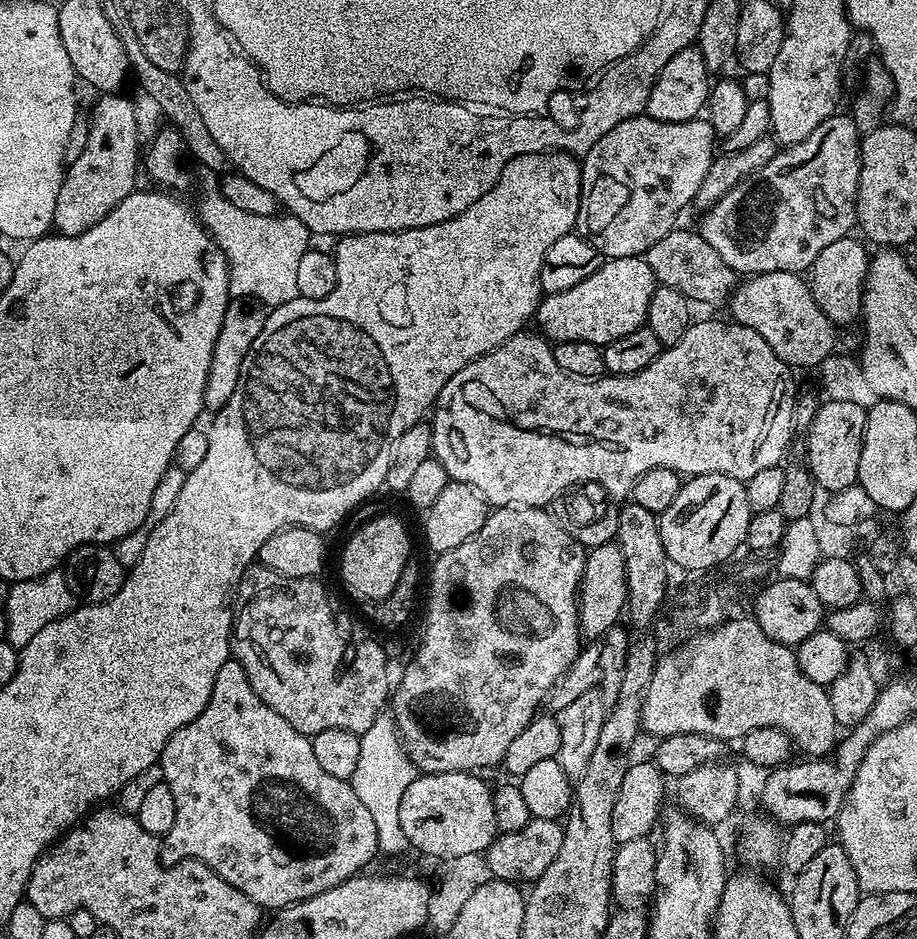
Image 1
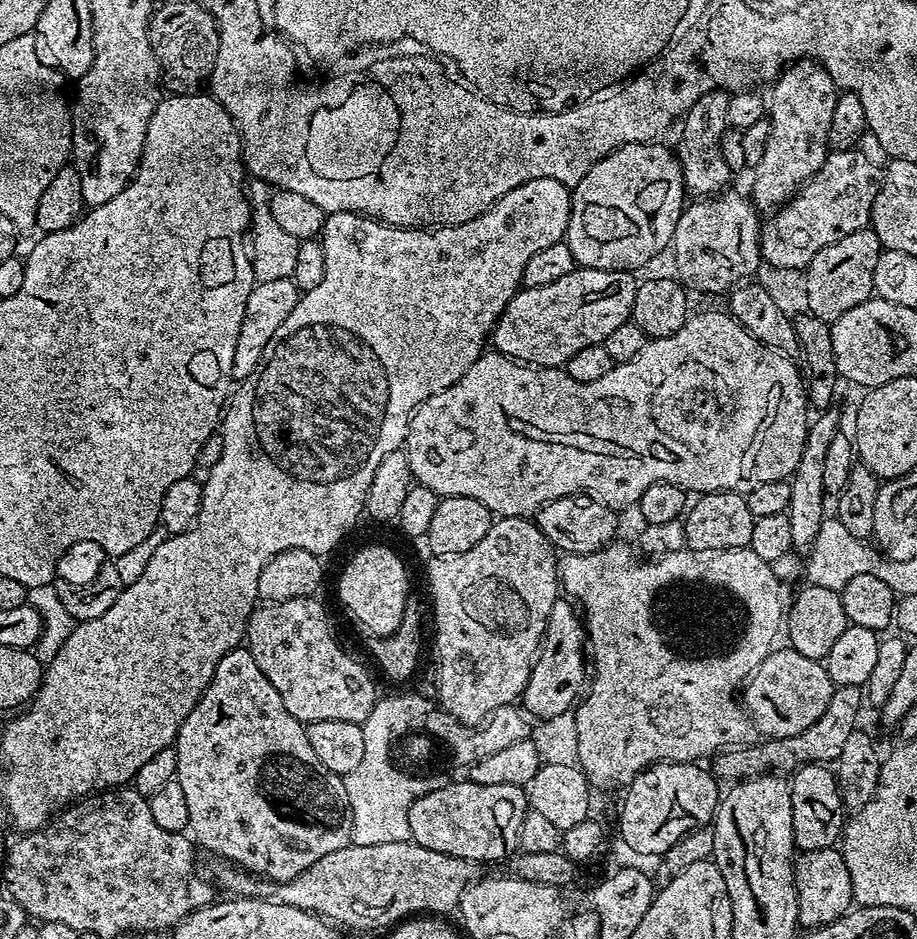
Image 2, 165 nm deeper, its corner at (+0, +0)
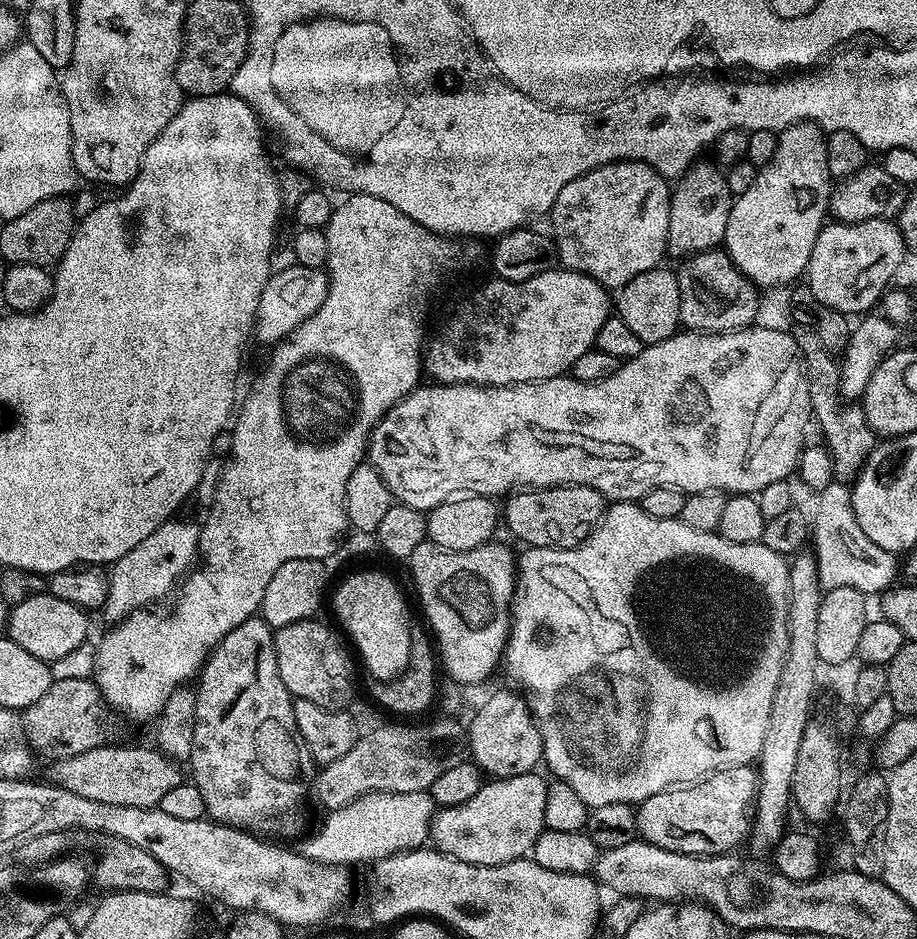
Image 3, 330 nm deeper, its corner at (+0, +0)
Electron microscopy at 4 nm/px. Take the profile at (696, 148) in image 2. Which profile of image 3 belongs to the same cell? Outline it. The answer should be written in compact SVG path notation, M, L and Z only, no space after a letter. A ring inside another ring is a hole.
M697 162L679 177L672 192L670 206L670 230L667 255L691 258L700 252L719 249L724 243L726 222L730 222L730 210L734 199L727 175L715 163Z

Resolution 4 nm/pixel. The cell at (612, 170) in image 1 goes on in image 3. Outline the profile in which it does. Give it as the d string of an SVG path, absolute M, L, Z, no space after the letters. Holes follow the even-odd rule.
M618 160L599 168L581 171L574 182L562 186L562 194L550 209L551 235L556 241L559 263L567 271L581 272L609 290L619 290L636 275L657 267L665 259L670 230L672 192L669 181L642 160Z

